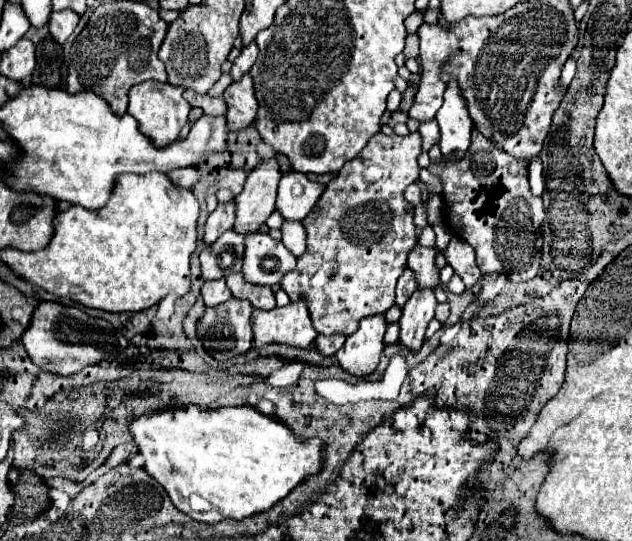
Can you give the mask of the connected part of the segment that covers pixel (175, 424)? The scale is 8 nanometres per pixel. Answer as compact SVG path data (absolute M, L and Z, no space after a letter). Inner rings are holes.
M187 403L187 407L171 407L133 419L129 433L145 459L143 469L163 485L179 511L203 523L215 523L227 517L243 519L267 511L307 475L321 469L321 439L299 441L283 423L259 413L255 407L201 409Z

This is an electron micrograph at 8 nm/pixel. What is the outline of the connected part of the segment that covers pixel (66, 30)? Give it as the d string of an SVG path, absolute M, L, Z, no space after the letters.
M65 9L65 11L59 11L59 13L51 13L49 31L51 31L53 39L57 43L65 43L71 37L73 29L77 27L79 19L81 19L81 15L71 11L71 9Z

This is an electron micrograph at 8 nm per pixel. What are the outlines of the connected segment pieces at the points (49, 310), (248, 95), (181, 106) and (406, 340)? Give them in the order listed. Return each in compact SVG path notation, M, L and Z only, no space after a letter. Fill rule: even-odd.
M41 301L37 305L27 331L21 337L21 343L37 367L55 375L73 375L87 365L115 361L129 345L125 337L121 343L121 331L117 331L109 321L91 317L77 307L67 307L57 301Z
M243 75L239 81L233 81L225 93L223 99L227 103L227 127L229 131L239 131L247 125L251 125L257 117L257 99L253 89L251 75Z
M143 81L139 85L133 85L129 91L129 113L139 119L141 131L155 143L155 147L165 147L167 143L175 141L179 137L181 127L187 123L189 115L189 103L183 99L183 87L173 87L171 83L159 83L159 81Z
M429 287L415 289L415 295L411 295L411 299L405 303L403 315L399 319L399 325L401 325L399 343L401 345L413 351L417 351L423 345L425 329L427 329L427 323L435 315L435 307L437 307L435 291L431 291Z

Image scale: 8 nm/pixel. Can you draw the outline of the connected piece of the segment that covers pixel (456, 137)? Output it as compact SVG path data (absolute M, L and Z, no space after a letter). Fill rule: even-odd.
M451 79L445 87L445 95L443 95L443 105L437 111L435 119L439 123L441 129L441 153L443 155L451 155L457 153L455 157L461 159L463 153L469 147L469 139L471 139L471 117L467 111L467 101L461 95L461 87L457 79Z

